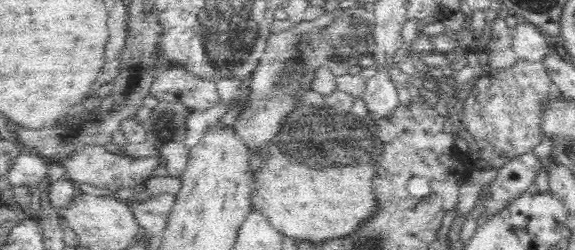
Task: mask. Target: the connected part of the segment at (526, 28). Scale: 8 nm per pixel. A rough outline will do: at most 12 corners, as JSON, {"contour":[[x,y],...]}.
{"contour":[[518,22],[512,40],[519,59],[542,61],[551,50],[532,23]]}

